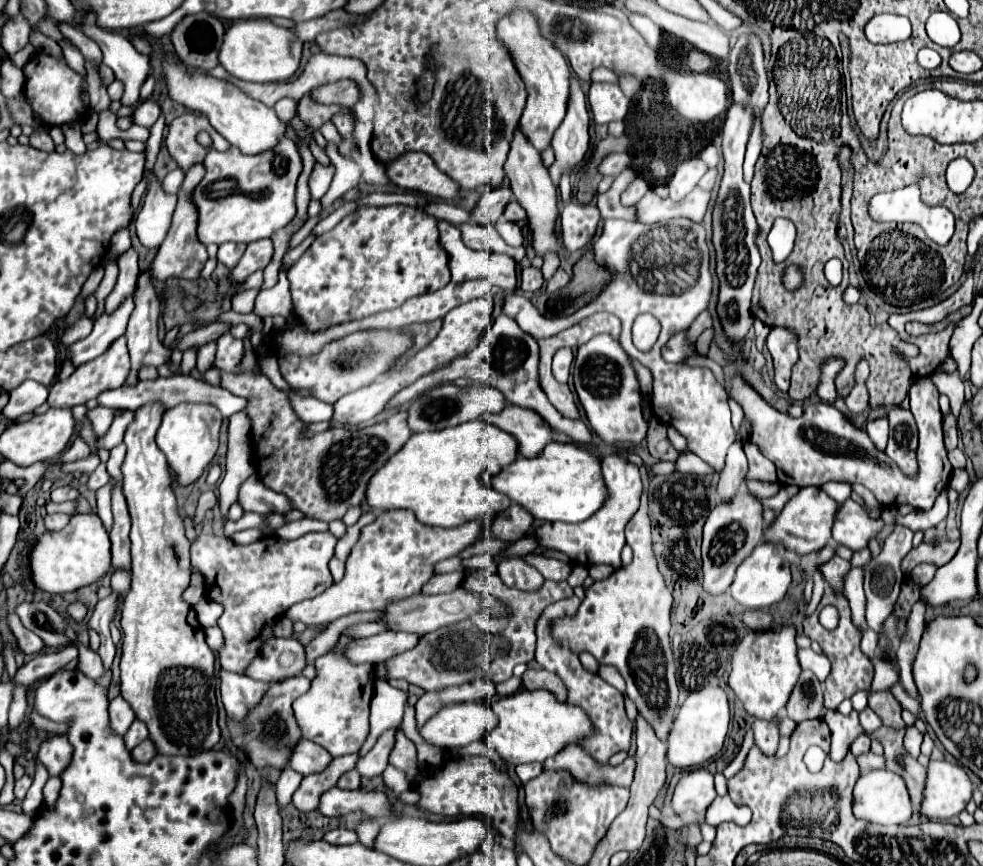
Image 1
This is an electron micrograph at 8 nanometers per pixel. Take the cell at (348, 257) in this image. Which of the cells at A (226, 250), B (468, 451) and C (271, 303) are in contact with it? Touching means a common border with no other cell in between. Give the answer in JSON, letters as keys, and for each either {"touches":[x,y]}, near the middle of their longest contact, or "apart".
{"A":"apart","B":"apart","C":{"touches":[290,292]}}

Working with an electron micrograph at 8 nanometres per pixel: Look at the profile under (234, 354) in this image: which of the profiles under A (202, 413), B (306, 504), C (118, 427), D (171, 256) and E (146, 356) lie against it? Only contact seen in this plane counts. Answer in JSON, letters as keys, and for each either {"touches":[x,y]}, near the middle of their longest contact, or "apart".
{"A":"apart","B":{"touches":[231,373]},"C":"apart","D":"apart","E":"apart"}

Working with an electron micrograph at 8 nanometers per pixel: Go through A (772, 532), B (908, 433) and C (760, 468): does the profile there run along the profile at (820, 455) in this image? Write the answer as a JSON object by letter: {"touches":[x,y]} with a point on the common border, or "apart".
{"A":{"touches":[809,485]},"B":{"touches":[915,451]},"C":{"touches":[772,463]}}

